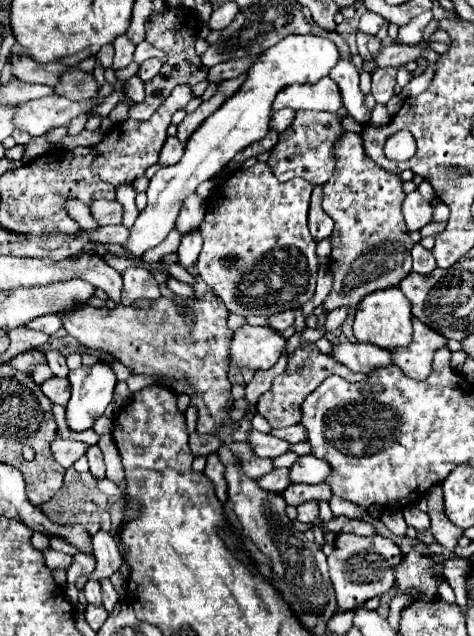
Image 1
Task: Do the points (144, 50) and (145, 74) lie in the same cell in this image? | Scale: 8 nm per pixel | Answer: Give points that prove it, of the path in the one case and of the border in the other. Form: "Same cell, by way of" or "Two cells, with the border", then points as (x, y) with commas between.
Two cells, with the border (139, 65), (142, 65), (146, 60), (152, 59), (153, 57), (160, 59), (160, 62), (162, 63)

